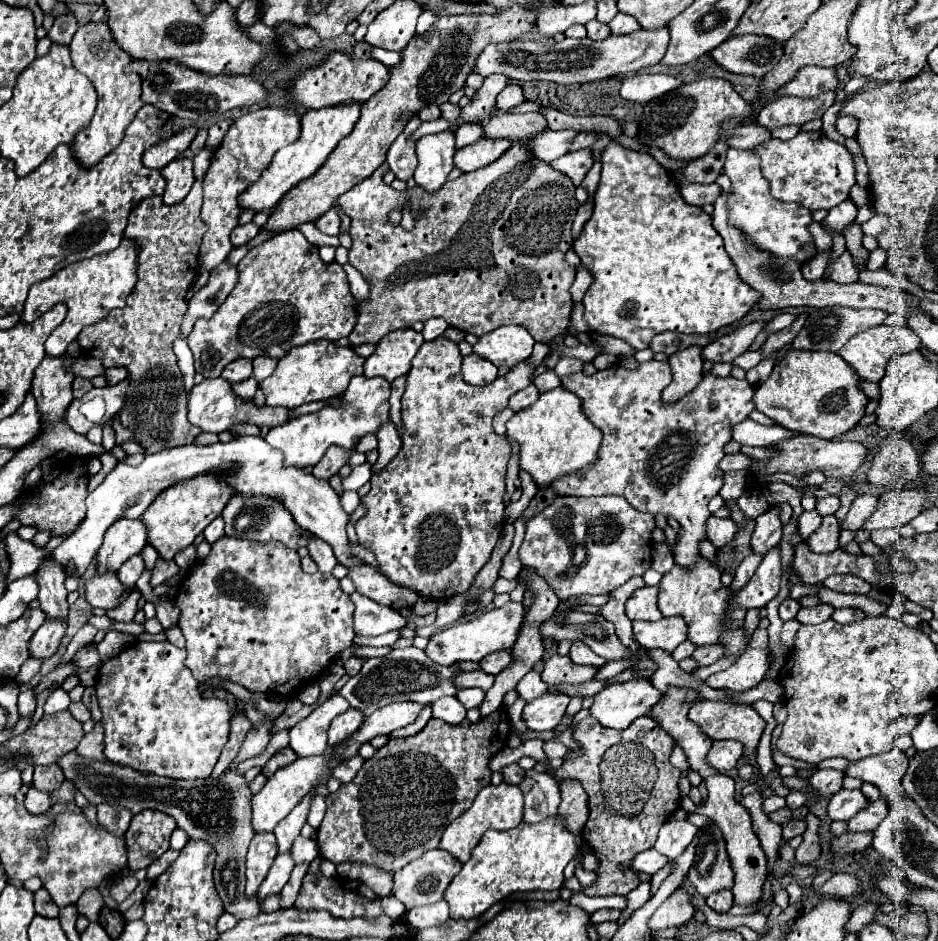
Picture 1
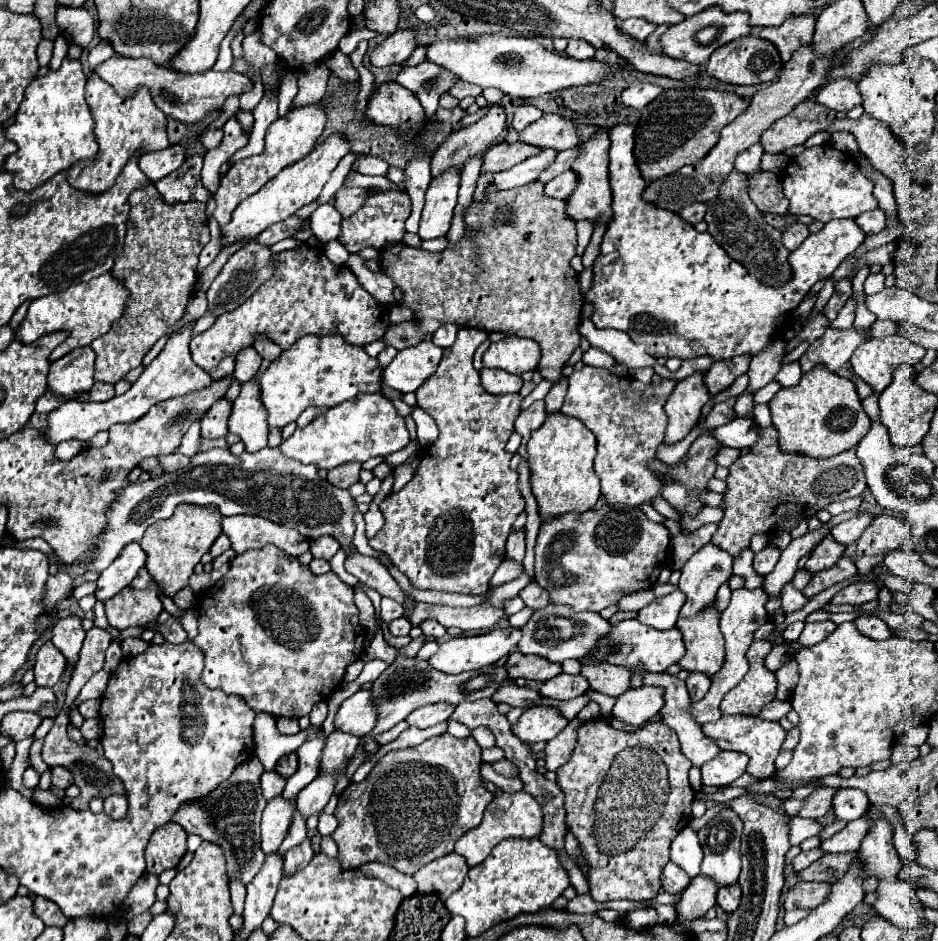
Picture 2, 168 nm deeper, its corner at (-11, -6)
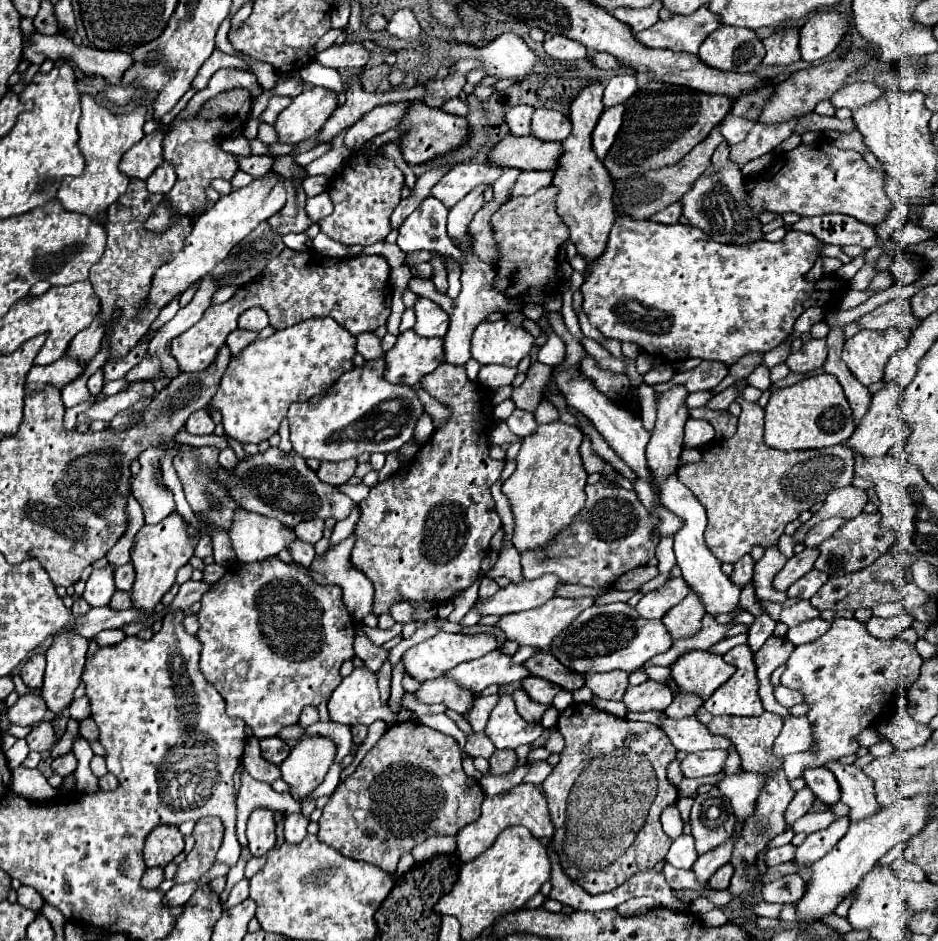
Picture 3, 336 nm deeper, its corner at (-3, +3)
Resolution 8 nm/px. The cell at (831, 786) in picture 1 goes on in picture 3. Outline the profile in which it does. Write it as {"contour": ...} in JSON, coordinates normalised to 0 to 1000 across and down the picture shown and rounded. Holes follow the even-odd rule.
{"contour":[[[857,836],[855,841],[851,841],[851,843],[846,845],[844,853],[842,853],[840,860],[838,860],[838,875],[840,875],[840,879],[842,879],[851,868],[855,868],[857,864],[861,864],[868,851],[870,851],[870,845],[864,843],[861,836]]]}

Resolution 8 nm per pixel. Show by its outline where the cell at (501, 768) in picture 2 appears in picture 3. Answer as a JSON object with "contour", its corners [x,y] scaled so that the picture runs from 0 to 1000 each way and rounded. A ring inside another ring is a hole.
{"contour":[[[503,779],[499,783],[499,790],[497,790],[497,800],[501,804],[516,804],[516,807],[522,807],[525,800],[527,800],[527,792],[525,787],[520,787],[520,783],[516,779]]]}

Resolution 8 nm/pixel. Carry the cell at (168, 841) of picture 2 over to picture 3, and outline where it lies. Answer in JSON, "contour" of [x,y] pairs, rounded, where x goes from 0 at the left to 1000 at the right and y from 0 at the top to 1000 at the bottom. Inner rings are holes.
{"contour":[[[168,877],[156,889],[154,915],[158,921],[177,921],[196,902],[196,889],[188,877]]]}

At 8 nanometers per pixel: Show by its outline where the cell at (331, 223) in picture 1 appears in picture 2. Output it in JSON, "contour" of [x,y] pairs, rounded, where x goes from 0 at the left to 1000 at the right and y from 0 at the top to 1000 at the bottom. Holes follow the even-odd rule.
{"contour":[[[354,217],[339,219],[337,225],[330,230],[330,242],[341,257],[358,255],[362,249],[362,236],[365,236],[365,230]]]}

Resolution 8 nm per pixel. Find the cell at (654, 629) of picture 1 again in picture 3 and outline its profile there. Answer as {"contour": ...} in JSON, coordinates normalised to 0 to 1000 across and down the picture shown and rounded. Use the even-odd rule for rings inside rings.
{"contour":[[[650,641],[650,643],[631,643],[623,651],[610,660],[610,664],[597,673],[586,688],[586,694],[595,698],[595,702],[603,709],[614,711],[616,715],[625,713],[678,713],[691,700],[701,694],[708,694],[716,688],[716,677],[712,677],[712,668],[704,658],[684,658],[678,656],[678,647],[670,641]]]}

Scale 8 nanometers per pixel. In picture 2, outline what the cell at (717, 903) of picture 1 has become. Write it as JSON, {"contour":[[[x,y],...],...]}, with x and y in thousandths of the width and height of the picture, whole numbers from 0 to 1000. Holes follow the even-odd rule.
{"contour":[[[780,939],[780,942],[772,942],[765,946],[765,963],[770,967],[774,967],[776,971],[783,969],[789,961],[789,942],[787,939]]]}

